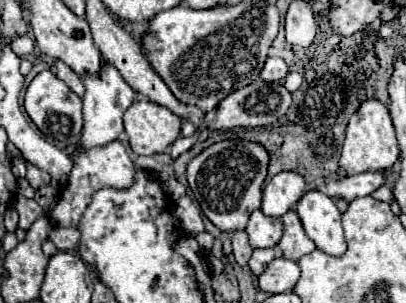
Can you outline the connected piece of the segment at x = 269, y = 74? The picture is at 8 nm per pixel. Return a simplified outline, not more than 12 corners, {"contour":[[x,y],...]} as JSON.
{"contour":[[269,56],[261,70],[261,80],[279,82],[289,68],[283,58]]}

